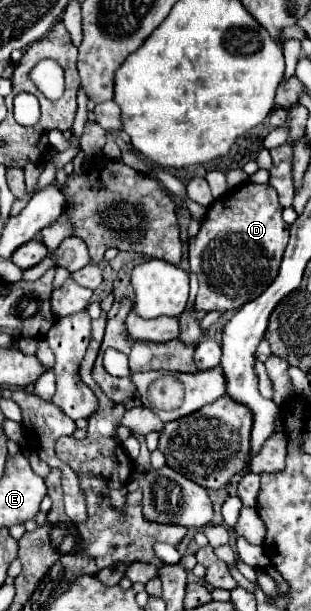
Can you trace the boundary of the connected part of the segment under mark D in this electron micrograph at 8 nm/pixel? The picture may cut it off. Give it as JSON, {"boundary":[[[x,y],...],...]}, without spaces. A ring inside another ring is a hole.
{"boundary":[[[251,181],[229,189],[207,207],[199,233],[189,241],[189,271],[199,279],[195,311],[237,311],[273,283],[289,239],[281,211],[277,191]]]}

